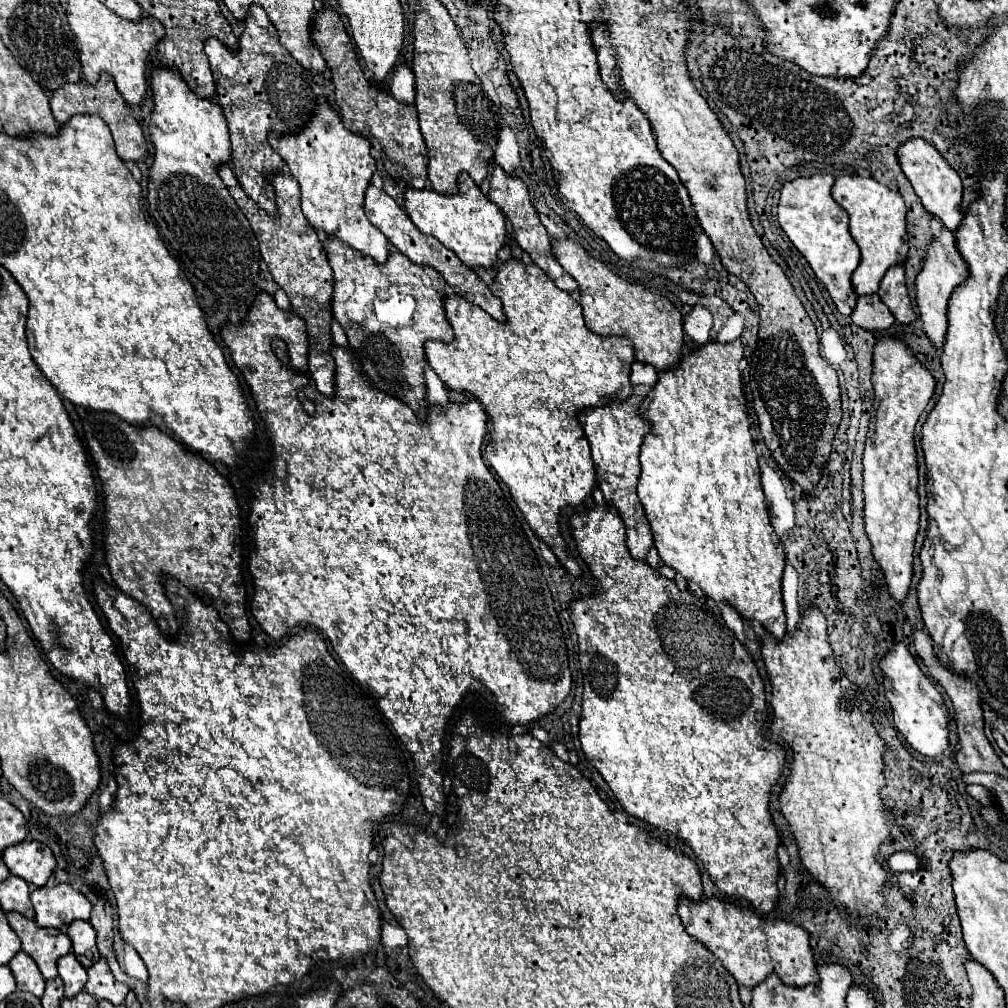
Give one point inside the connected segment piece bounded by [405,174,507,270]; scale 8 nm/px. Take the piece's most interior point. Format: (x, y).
(474, 228)

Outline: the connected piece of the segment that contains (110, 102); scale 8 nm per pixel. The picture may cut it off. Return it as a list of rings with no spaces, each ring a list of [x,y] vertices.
[[[103,74],[97,82],[97,86],[89,86],[85,82],[81,84],[65,84],[65,88],[59,88],[57,92],[53,92],[53,98],[51,98],[51,110],[53,110],[53,116],[59,124],[67,124],[69,118],[77,116],[77,114],[95,114],[95,116],[101,116],[103,122],[109,126],[111,134],[113,134],[113,140],[115,140],[115,148],[117,148],[117,156],[123,160],[123,162],[143,162],[147,158],[147,142],[143,138],[143,132],[141,132],[141,126],[139,122],[135,120],[133,116],[133,110],[131,106],[123,100],[123,96],[119,94],[113,78],[109,74]]]

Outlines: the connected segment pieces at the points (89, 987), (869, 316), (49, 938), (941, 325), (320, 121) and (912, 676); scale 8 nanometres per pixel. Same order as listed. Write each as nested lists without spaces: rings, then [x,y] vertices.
[[[99,958],[91,968],[87,968],[87,974],[89,974],[89,980],[83,988],[87,994],[91,994],[97,1000],[109,1000],[113,1004],[123,1004],[129,988],[125,984],[119,984],[113,978],[105,958]]]
[[[877,294],[859,296],[857,306],[855,306],[853,314],[851,314],[851,320],[857,326],[861,326],[863,330],[869,330],[869,332],[887,330],[895,322],[893,314],[889,312],[889,308],[881,302],[881,298]]]
[[[19,912],[7,914],[9,926],[15,930],[15,934],[21,938],[23,952],[29,954],[45,980],[51,980],[57,976],[57,960],[71,952],[71,940],[65,932],[53,930],[53,928],[41,928],[33,920],[27,920]]]
[[[943,228],[941,236],[933,238],[933,244],[929,246],[923,270],[917,276],[917,306],[919,306],[919,312],[921,312],[923,328],[925,328],[927,338],[931,340],[931,344],[935,346],[935,350],[939,354],[941,354],[945,334],[947,334],[947,328],[949,328],[949,320],[947,320],[949,298],[951,298],[953,290],[959,284],[963,284],[967,278],[969,278],[969,268],[967,268],[967,262],[963,260],[963,256],[959,254],[959,250],[955,246],[955,236],[953,236],[953,232]]]
[[[317,106],[317,116],[313,116],[313,124],[305,128],[305,134],[271,136],[269,140],[301,186],[301,208],[309,224],[319,234],[327,238],[335,236],[361,254],[371,256],[377,264],[385,264],[389,258],[389,242],[363,212],[365,192],[375,174],[375,158],[371,156],[369,140],[349,132],[339,114],[329,106]]]
[[[897,644],[883,660],[881,670],[885,672],[885,696],[893,708],[893,724],[905,736],[905,740],[923,756],[937,758],[949,748],[949,714],[945,702],[933,682],[921,672],[905,644]]]

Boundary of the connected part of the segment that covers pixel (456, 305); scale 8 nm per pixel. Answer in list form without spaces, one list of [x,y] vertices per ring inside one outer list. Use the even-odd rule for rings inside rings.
[[[517,260],[497,264],[491,292],[501,298],[507,322],[499,324],[497,320],[489,318],[485,310],[473,306],[461,296],[447,296],[445,312],[455,330],[455,340],[451,344],[427,342],[427,362],[445,386],[463,394],[467,392],[481,402],[491,420],[491,442],[485,446],[485,456],[491,468],[509,488],[531,530],[551,548],[551,552],[559,558],[559,562],[571,576],[583,578],[583,568],[569,554],[559,530],[559,516],[563,508],[583,504],[587,498],[593,496],[597,488],[591,448],[577,416],[583,408],[599,408],[615,398],[623,382],[629,380],[635,350],[633,344],[617,336],[591,334],[583,324],[581,304],[575,302],[573,296],[565,290],[559,290],[539,266],[525,266]]]

